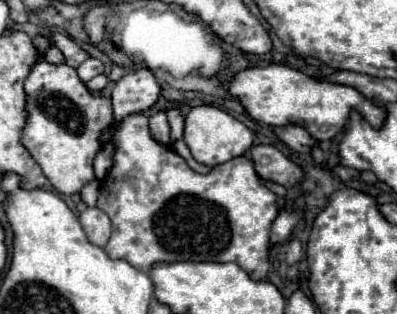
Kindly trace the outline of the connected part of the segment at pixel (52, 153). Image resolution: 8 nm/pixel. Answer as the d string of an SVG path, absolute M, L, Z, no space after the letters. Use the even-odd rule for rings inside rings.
M44 35L32 37L34 47L38 49L38 59L32 65L26 81L26 125L22 129L20 143L28 149L32 159L42 167L42 173L50 185L64 195L78 193L82 185L94 179L92 161L100 151L98 135L114 121L112 101L92 93L76 75L76 69L62 63L54 65L44 59L46 51L52 47L52 41ZM60 99L66 99L60 105Z

